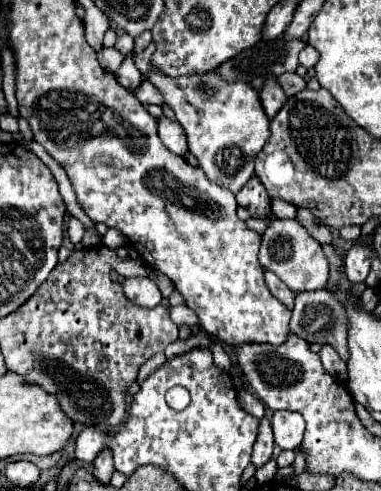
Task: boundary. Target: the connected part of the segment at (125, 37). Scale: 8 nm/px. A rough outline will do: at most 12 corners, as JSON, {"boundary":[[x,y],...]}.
{"boundary":[[130,34],[116,38],[116,48],[122,54],[130,54],[134,40]]}

